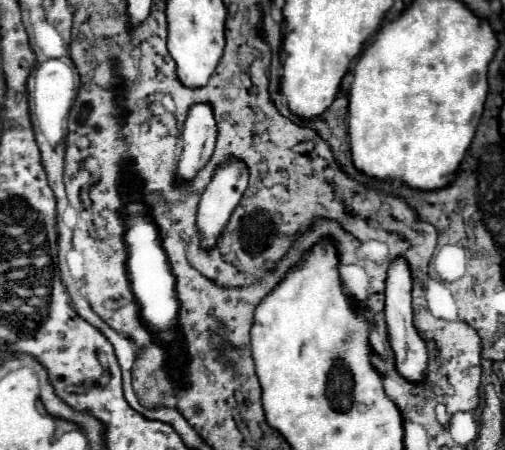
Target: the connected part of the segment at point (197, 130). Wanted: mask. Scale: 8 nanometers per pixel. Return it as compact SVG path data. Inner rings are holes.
M195 104L183 128L183 152L177 164L177 184L191 182L213 154L217 138L215 118L209 104Z

